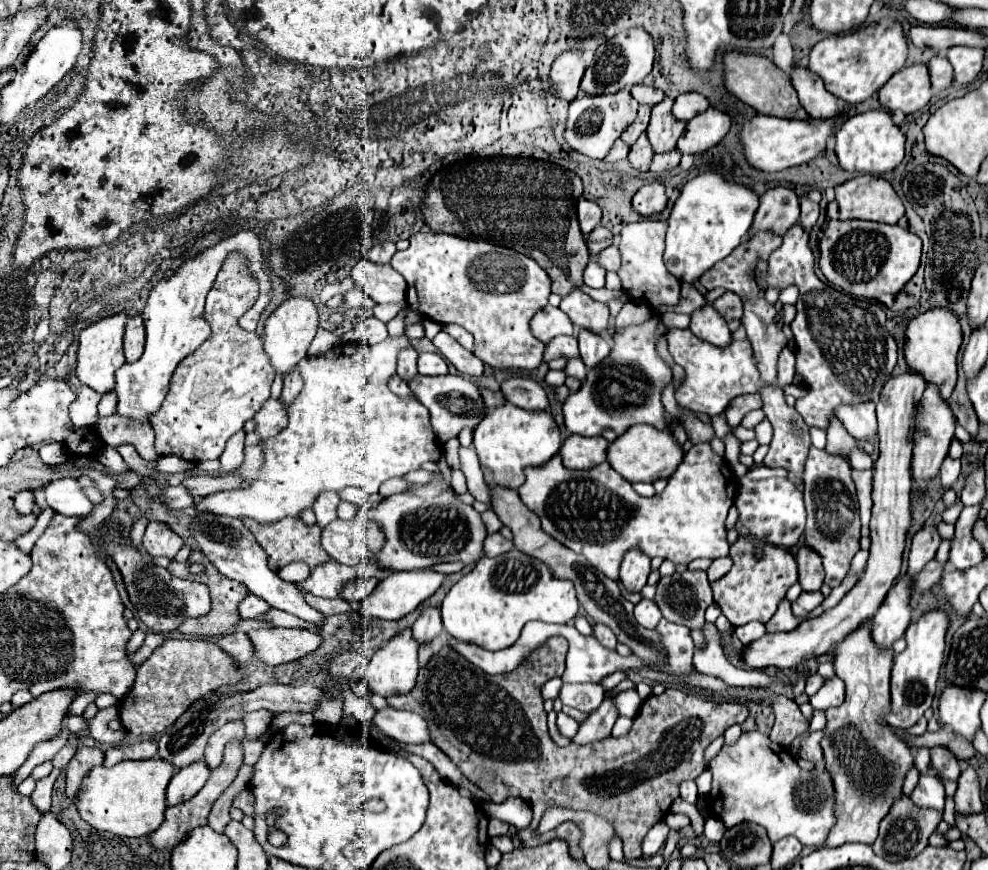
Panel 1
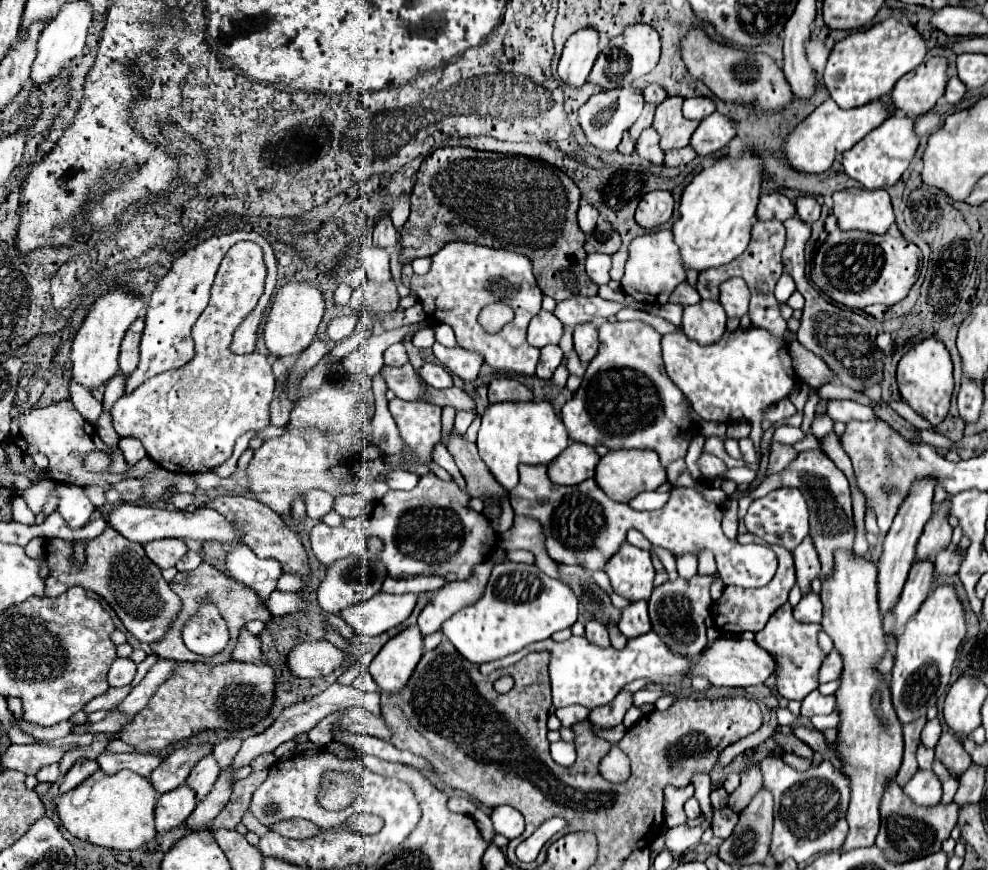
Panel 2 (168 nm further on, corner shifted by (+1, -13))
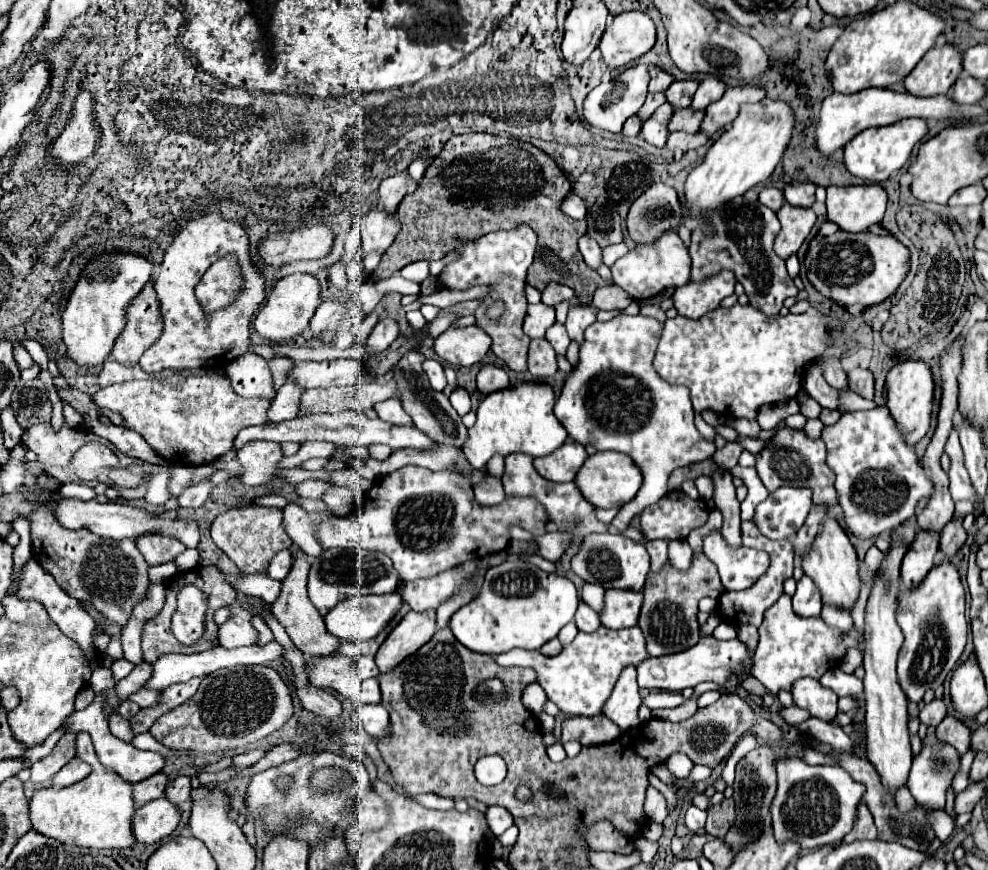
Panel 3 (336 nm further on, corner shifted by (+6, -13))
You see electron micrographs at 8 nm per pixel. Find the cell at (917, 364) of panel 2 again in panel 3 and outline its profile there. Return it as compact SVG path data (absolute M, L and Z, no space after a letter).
M901 360L897 366L893 366L887 374L885 382L885 402L891 410L891 416L903 430L909 446L915 446L929 430L931 426L931 412L933 412L933 394L935 394L935 380L931 366L923 360Z

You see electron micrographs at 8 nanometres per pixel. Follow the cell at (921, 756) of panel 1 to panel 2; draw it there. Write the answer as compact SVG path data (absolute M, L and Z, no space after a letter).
M934 718L934 720L928 720L924 730L922 730L922 742L926 748L934 748L938 738L940 738L940 732L942 732L942 722L940 718Z

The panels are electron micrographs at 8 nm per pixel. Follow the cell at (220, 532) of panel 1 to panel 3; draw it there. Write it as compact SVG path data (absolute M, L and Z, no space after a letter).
M283 550L283 552L279 552L277 556L273 556L273 558L269 560L267 576L269 576L269 578L275 578L275 580L283 580L289 570L291 570L291 552Z

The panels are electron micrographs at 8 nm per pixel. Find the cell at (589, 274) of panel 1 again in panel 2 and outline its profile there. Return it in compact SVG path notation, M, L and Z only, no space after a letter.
M588 254L586 258L586 272L592 278L592 282L596 282L598 286L608 284L610 282L610 256L608 254Z

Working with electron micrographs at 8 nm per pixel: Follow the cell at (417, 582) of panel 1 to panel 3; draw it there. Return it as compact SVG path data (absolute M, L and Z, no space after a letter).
M397 592L379 594L379 596L375 594L355 596L339 602L339 606L329 610L329 614L325 616L325 624L327 624L327 630L337 638L351 640L351 642L365 642L375 638L389 624L389 620L401 610L401 606L403 606L403 598Z

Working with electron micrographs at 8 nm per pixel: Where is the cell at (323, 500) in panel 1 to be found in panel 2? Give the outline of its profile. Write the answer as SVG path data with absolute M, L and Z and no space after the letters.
M308 490L308 494L304 494L304 502L306 502L308 516L314 520L320 520L326 512L332 510L334 496L322 490Z

